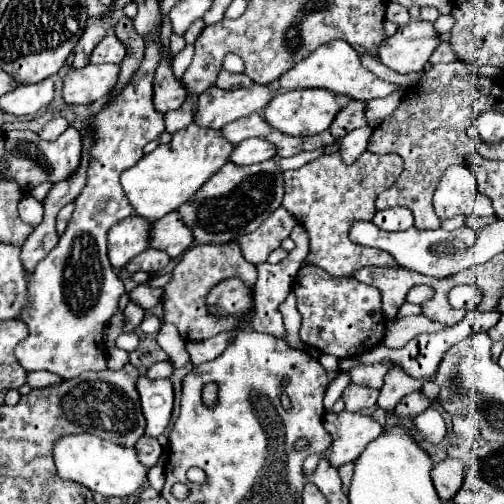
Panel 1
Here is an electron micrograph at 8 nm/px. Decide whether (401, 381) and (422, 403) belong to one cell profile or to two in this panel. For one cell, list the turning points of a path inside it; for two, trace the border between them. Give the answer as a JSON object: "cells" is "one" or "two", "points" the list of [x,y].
{"cells":"two","points":[[394,410],[396,408],[396,405],[399,405],[400,401],[403,401],[406,395],[410,396],[411,394],[414,394],[416,391],[420,390]]}

